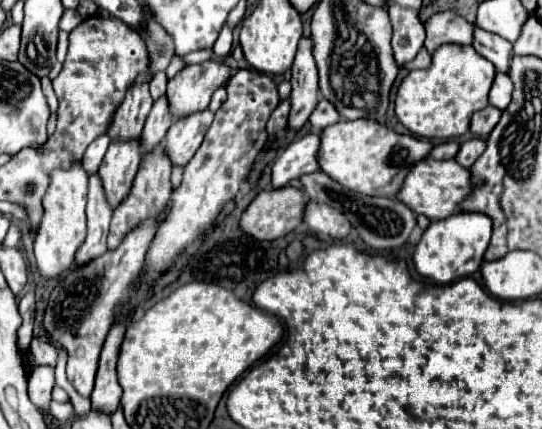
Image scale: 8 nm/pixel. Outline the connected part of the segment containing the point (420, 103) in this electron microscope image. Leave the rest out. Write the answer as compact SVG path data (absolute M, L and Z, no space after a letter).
M445 45L433 53L429 69L409 71L395 97L397 119L417 137L453 139L469 129L471 115L487 107L487 93L493 83L495 67L471 45Z

